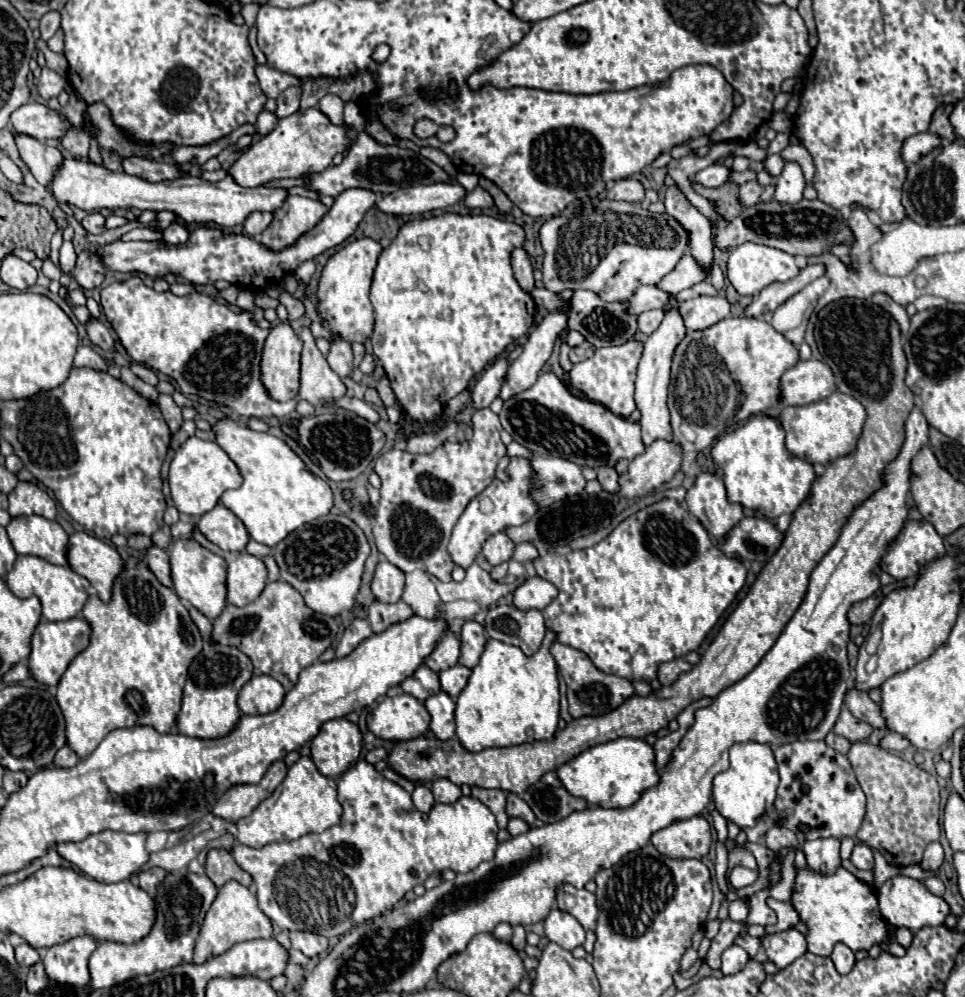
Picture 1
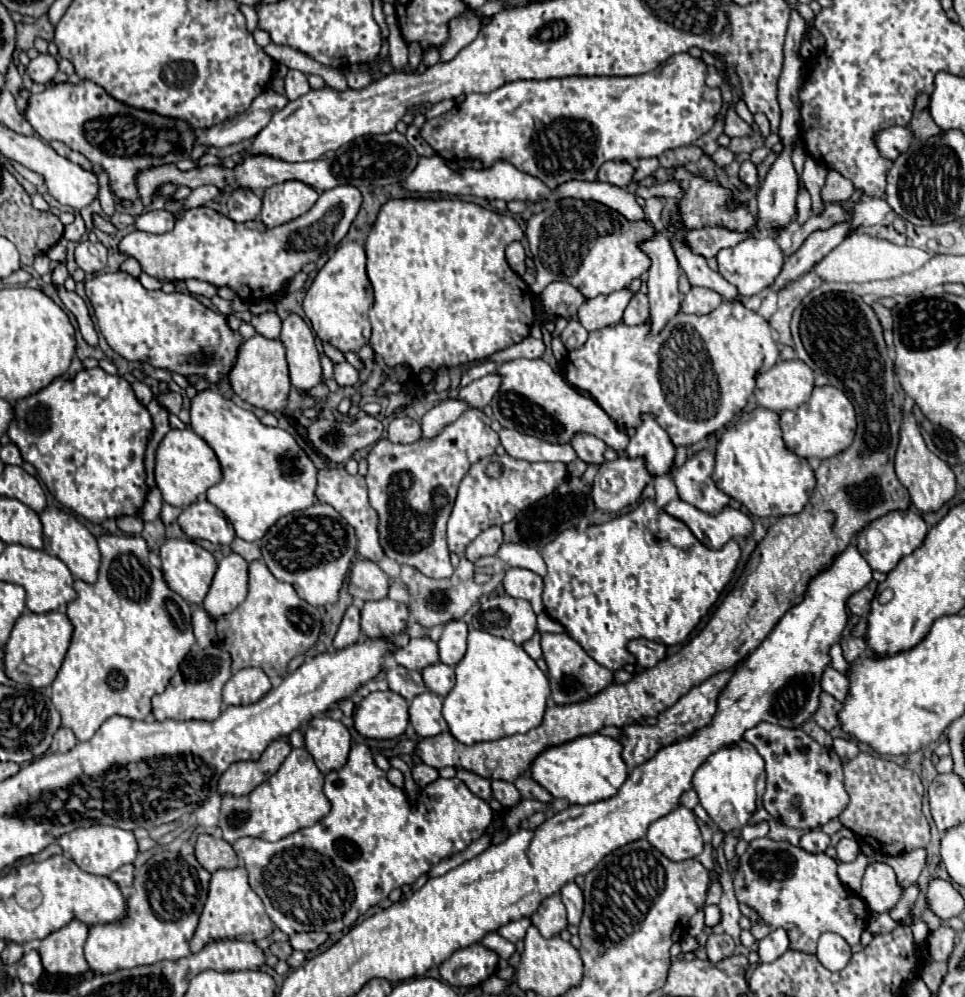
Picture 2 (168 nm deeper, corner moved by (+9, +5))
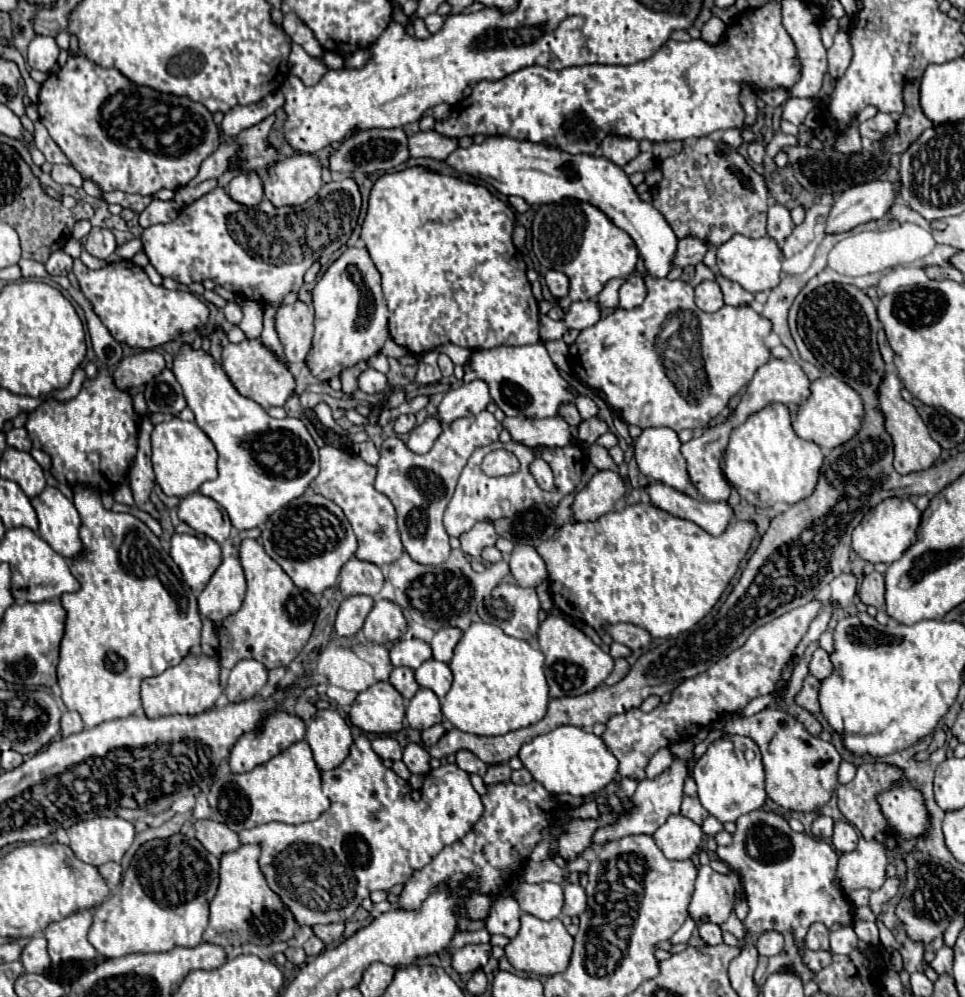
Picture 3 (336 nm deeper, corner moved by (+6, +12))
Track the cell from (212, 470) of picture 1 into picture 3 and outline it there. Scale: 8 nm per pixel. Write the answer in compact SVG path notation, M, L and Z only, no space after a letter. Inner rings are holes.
M172 417L170 421L162 421L152 431L152 467L156 473L156 483L162 487L166 495L186 497L204 481L216 479L216 459L218 453L212 445L212 441L206 437L206 433L196 425L182 421L178 417Z

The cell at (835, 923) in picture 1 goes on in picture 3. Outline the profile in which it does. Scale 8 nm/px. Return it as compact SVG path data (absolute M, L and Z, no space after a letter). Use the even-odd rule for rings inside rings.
M756 809L736 819L736 833L732 835L732 843L718 847L716 855L742 877L742 889L750 907L750 913L744 919L744 927L752 933L792 931L804 963L812 971L826 967L830 957L826 957L822 951L810 951L804 945L804 937L808 927L816 921L824 923L826 927L836 921L842 925L852 923L852 905L848 903L846 895L832 883L838 861L836 849L808 833L794 833L788 821L780 815Z

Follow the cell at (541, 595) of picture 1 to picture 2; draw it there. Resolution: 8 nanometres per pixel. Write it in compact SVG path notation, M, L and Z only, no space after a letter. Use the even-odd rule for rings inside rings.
M509 568L503 578L503 588L511 598L529 600L535 614L543 612L543 602L541 602L543 578L539 574L523 568Z

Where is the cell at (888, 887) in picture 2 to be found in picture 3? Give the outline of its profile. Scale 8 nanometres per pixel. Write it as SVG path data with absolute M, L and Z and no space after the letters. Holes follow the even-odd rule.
M884 833L876 834L872 841L860 837L858 847L850 853L840 853L836 877L842 891L848 895L854 889L880 889L886 879L888 855L884 849Z

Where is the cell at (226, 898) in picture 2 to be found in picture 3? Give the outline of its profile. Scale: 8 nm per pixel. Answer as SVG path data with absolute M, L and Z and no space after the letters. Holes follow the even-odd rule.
M240 845L238 851L220 857L220 887L216 897L210 901L210 923L204 931L206 943L228 949L244 943L270 945L276 941L290 941L294 937L294 915L290 915L290 909L282 903L282 899L270 891L266 877L260 871L258 857L258 845Z

